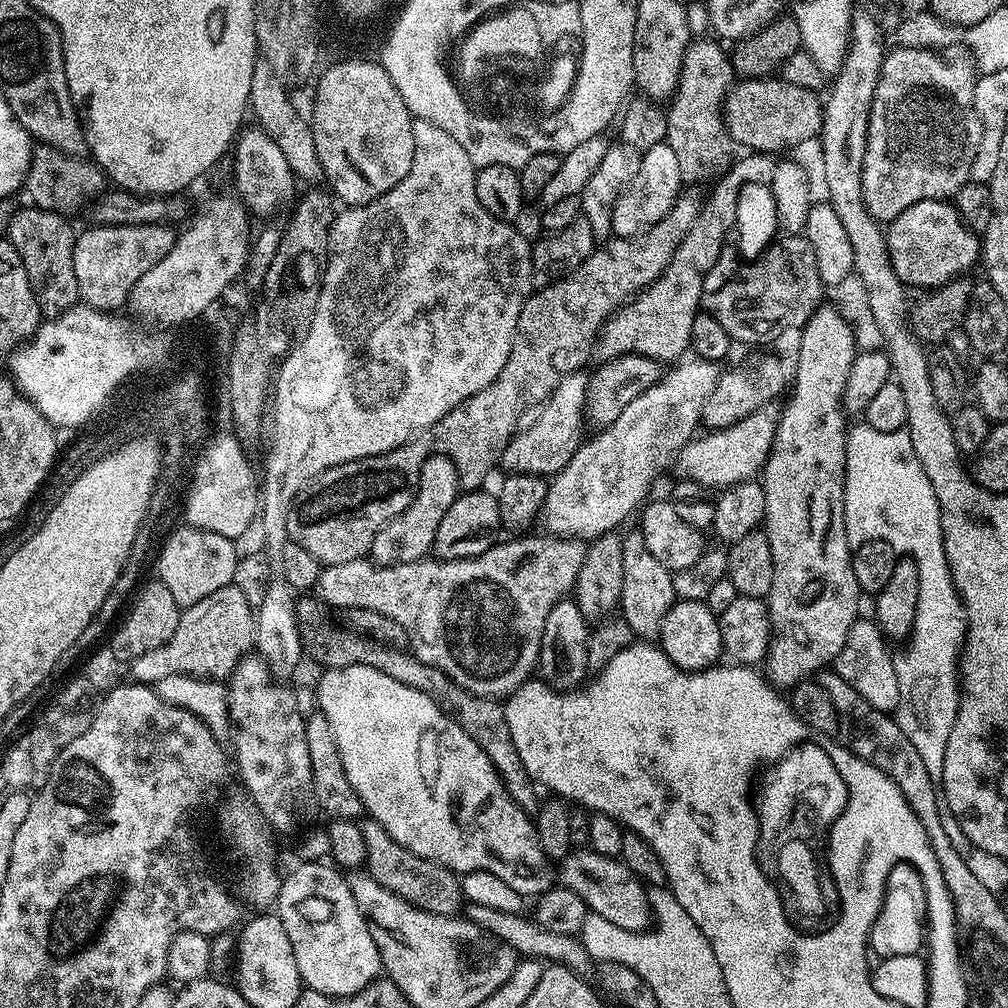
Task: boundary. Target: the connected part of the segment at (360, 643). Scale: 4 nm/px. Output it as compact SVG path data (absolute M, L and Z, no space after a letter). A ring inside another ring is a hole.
M319 599L300 600L296 605L296 618L304 629L302 632L302 648L317 660L324 664L325 669L345 668L351 664L368 664L372 668L382 670L382 674L390 674L398 682L410 686L414 690L422 690L444 711L490 758L494 770L500 776L500 781L504 783L506 794L519 806L523 812L535 814L542 807L542 800L536 797L538 791L526 766L522 766L522 758L518 758L518 750L514 747L514 738L510 738L510 726L506 726L506 714L503 703L499 699L491 696L475 696L466 691L462 686L458 686L440 668L430 666L422 662L418 657L412 655L411 651L403 648L390 648L372 637L363 635L356 630L349 630L347 627L336 629L334 625L328 624L329 609L321 604Z

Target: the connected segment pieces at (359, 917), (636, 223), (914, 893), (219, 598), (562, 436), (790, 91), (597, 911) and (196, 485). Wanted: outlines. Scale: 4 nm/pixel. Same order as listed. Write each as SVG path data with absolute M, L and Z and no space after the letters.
M304 862L299 866L283 877L278 915L282 926L286 926L290 946L294 946L301 981L323 996L343 998L358 994L382 972L378 946L374 946L368 921L358 910L347 879L331 863Z
M667 142L658 146L650 146L640 157L638 174L624 187L620 197L616 200L614 214L612 215L612 231L616 234L635 234L643 232L652 224L657 224L662 218L670 214L670 210L676 205L676 200L682 194L682 177L680 175L680 163L670 150Z
M904 863L894 866L885 878L887 886L884 888L883 906L876 912L874 926L869 929L869 949L879 959L918 954L926 938L928 899L925 896L925 884L916 868Z
M235 583L228 584L222 590L214 590L210 598L202 598L194 606L183 609L180 613L178 630L170 637L170 642L158 646L158 650L146 650L137 660L131 661L131 679L138 684L154 686L162 678L170 678L170 674L187 674L210 680L227 681L244 656L249 655L254 644L254 608L248 605L248 596Z
M579 371L571 372L569 376L562 378L562 382L558 382L552 395L543 401L539 409L541 412L532 421L529 419L501 451L499 463L502 468L504 464L505 473L525 472L532 477L551 478L568 465L570 458L574 458L574 454L580 449L582 437L585 435L584 403L588 381L589 377Z
M781 78L741 79L733 83L728 90L728 97L724 99L724 126L733 141L739 147L741 144L741 149L780 154L783 148L796 148L807 140L815 141L819 137L820 128L824 125L824 106L821 97L816 95L811 88L803 88Z
M573 850L559 861L558 868L559 883L574 890L591 915L606 918L606 922L614 922L614 926L622 926L622 930L631 932L645 931L653 923L645 882L632 873L620 858L591 850Z
M235 435L214 436L207 441L209 444L192 472L192 485L184 500L184 516L188 519L185 521L189 528L222 534L236 542L239 536L247 534L251 524L253 527L258 516L258 474L252 470L252 464L244 453L245 445Z

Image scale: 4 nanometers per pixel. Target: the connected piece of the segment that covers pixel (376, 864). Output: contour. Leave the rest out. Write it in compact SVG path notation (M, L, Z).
M361 819L359 826L362 838L366 838L366 871L374 878L374 882L378 882L378 886L386 886L386 890L398 894L398 898L427 912L454 916L461 911L466 900L466 892L465 889L460 889L461 877L457 873L406 850L398 842L394 842L390 834L386 834L386 830L377 820Z

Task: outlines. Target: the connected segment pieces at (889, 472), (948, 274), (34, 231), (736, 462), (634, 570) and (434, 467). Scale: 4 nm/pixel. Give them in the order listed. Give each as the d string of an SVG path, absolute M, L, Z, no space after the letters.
M863 422L849 427L844 471L844 525L849 545L881 540L897 554L911 557L917 564L920 589L916 621L910 635L912 645L905 650L904 656L895 657L900 704L894 719L902 734L910 738L910 746L918 750L926 770L939 782L942 778L940 767L946 762L946 742L950 742L950 730L954 730L954 718L958 718L960 709L960 654L964 650L964 636L968 633L968 615L950 574L934 486L930 486L930 478L926 478L926 470L922 470L918 454L914 454L914 442L910 442L910 434L904 428L883 432Z
M948 200L914 202L898 218L887 225L886 239L894 274L909 289L941 288L950 281L963 277L967 268L977 267L982 256L982 240L965 224L960 213Z
M35 206L17 207L6 233L9 244L18 250L18 258L26 266L26 274L30 278L30 286L34 290L34 298L40 307L40 315L44 318L61 316L66 310L77 307L80 300L78 278L74 278L74 246L77 233L68 225L67 215L51 212Z
M775 407L759 408L742 422L734 422L734 426L708 430L703 433L705 436L692 438L697 440L689 439L674 461L677 477L703 484L709 490L723 490L731 484L753 479L772 453L777 419Z
M632 530L629 536L623 537L622 546L622 594L620 595L619 611L630 622L630 630L633 637L644 642L652 642L657 639L662 630L662 618L678 597L674 590L674 576L668 571L654 554L646 546L646 538L639 530Z
M429 454L422 462L420 486L416 490L412 505L398 518L382 526L382 530L378 530L370 549L372 563L405 564L425 559L432 552L432 543L434 534L438 534L438 525L461 491L460 475L456 473L452 459L449 456Z

